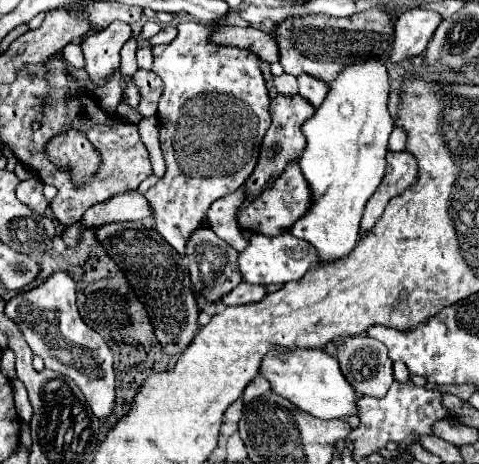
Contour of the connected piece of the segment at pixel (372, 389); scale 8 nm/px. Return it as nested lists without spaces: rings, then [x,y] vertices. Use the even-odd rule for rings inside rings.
[[[355,335],[355,337],[345,337],[337,343],[337,359],[341,365],[341,371],[345,379],[353,385],[353,389],[359,395],[369,395],[369,397],[385,397],[393,383],[393,361],[387,355],[387,349],[383,343],[367,337],[367,335]]]

